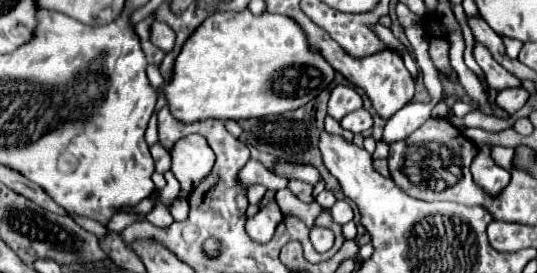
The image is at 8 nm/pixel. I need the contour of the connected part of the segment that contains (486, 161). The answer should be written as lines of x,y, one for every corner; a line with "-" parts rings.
489,144
478,149
477,158
471,164
471,173
475,182
493,196
497,196
509,184
509,178
511,178
511,174
505,168
493,162

